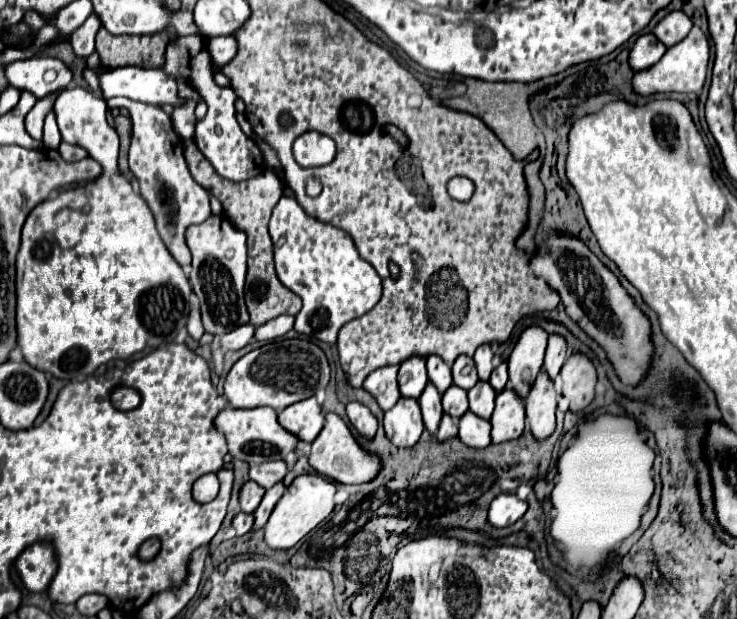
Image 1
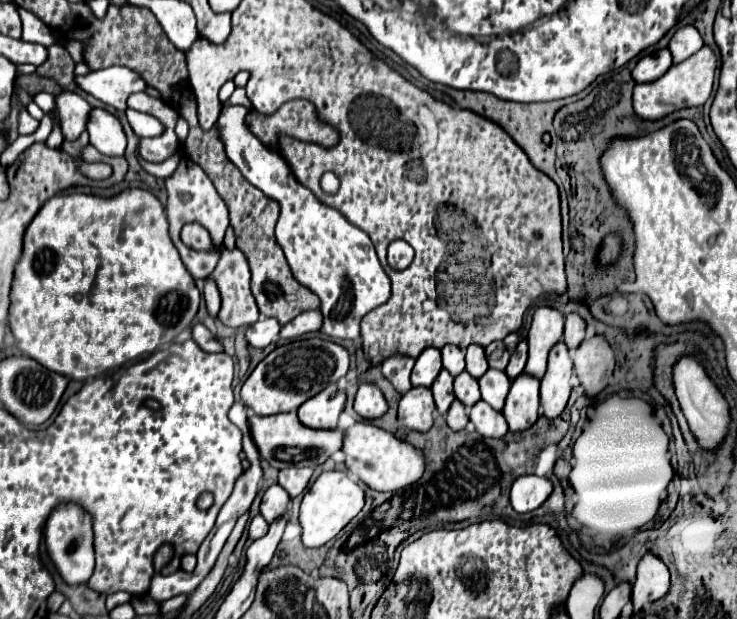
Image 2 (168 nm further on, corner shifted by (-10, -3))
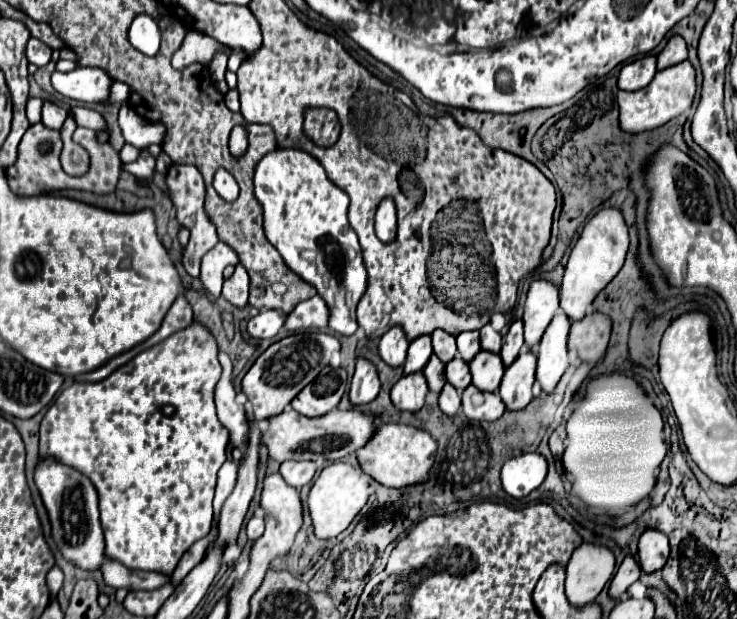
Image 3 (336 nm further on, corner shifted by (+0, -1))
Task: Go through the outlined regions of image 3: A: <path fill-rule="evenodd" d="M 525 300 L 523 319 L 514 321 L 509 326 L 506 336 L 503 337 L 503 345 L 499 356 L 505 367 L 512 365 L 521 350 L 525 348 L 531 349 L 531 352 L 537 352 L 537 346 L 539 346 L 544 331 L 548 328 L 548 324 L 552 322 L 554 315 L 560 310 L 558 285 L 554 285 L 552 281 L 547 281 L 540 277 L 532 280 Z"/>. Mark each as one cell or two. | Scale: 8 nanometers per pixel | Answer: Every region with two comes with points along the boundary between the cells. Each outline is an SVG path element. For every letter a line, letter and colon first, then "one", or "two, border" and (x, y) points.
A: two, border (523, 319), (522, 335), (525, 347)

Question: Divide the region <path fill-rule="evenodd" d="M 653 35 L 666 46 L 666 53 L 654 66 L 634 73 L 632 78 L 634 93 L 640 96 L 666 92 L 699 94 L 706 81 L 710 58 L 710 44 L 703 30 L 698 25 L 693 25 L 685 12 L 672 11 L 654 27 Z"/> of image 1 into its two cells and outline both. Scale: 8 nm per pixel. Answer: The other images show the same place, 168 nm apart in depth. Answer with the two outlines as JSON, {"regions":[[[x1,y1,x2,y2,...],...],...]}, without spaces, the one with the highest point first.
{"regions":[[[672,11,654,27,653,35,667,48,682,42,693,28,691,18,681,11]],[[693,25,688,36,671,48,666,49,666,53,657,64,635,72,632,78,632,88,634,93,640,96,653,96,653,94,666,94,666,92,694,93,699,94,703,89,708,72,710,58,710,44,707,37,698,25]]]}

